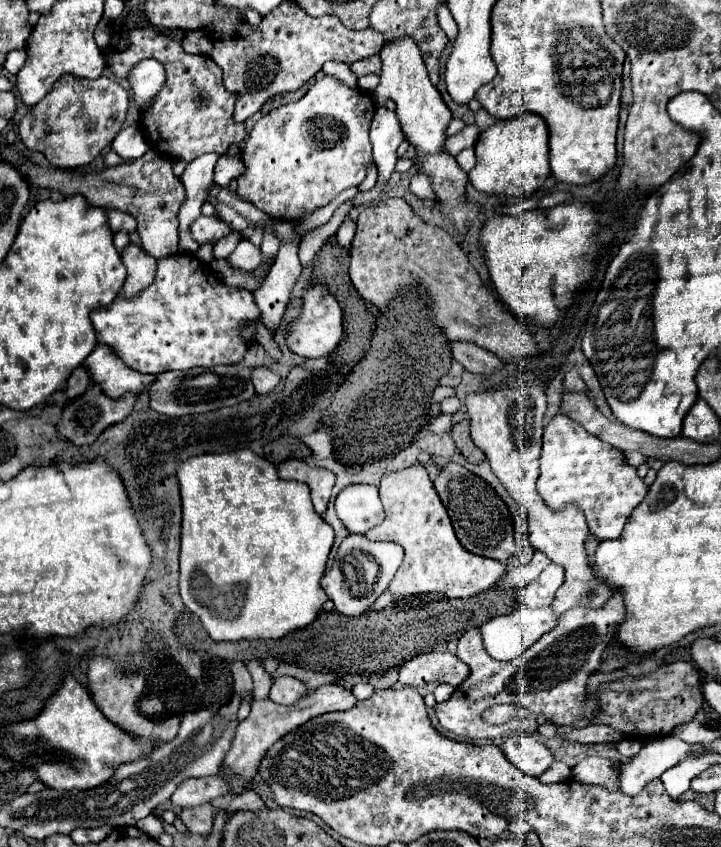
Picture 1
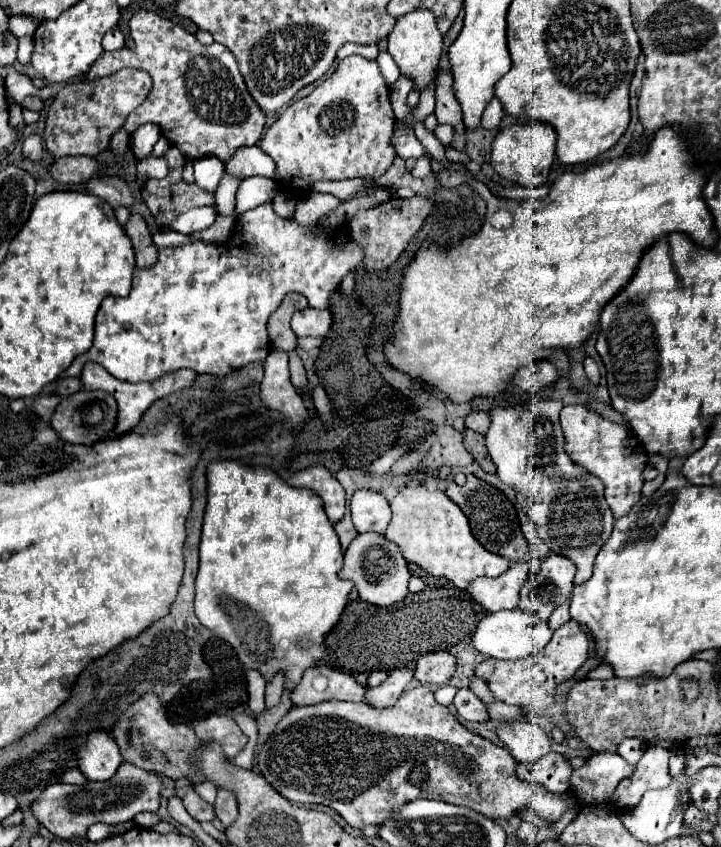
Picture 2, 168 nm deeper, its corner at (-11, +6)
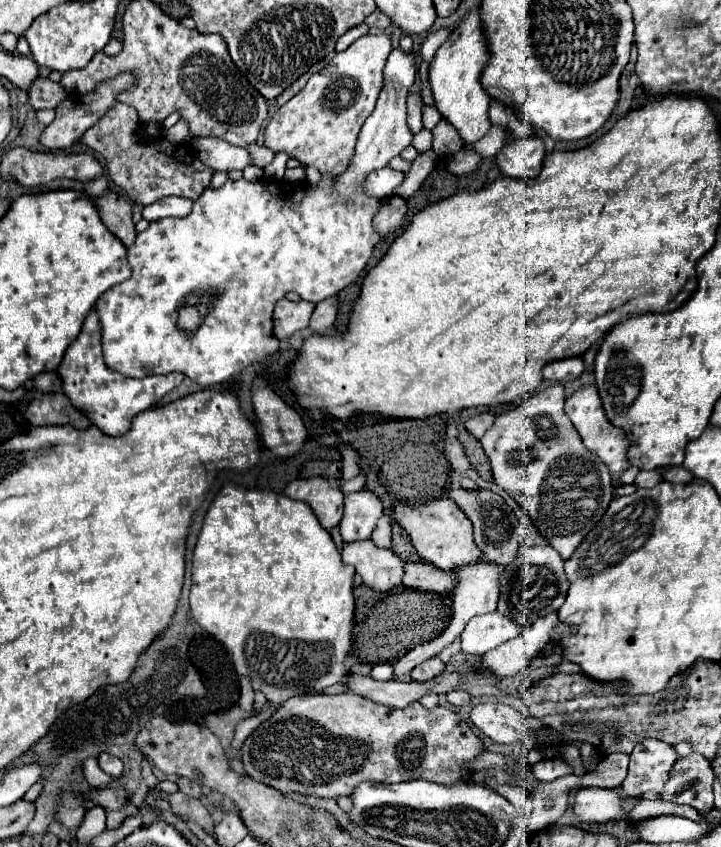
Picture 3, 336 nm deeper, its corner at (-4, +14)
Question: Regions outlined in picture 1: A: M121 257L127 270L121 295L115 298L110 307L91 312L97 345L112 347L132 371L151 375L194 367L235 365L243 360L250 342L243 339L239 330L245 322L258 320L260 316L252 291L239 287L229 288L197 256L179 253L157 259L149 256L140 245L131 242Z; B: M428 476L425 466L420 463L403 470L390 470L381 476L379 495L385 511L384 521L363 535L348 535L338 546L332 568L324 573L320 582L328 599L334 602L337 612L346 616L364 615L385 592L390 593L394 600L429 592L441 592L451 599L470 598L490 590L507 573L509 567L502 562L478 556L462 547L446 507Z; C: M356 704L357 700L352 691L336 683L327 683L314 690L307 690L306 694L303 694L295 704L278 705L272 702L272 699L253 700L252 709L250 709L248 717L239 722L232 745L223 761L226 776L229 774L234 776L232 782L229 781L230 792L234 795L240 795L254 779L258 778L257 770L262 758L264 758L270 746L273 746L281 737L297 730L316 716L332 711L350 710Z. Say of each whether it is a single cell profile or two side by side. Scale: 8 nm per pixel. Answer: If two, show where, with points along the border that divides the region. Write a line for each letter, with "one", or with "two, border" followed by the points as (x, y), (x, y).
A: two, border (157, 259), (151, 284), (130, 298), (120, 296)
B: two, border (363, 535), (377, 540), (393, 541), (404, 552), (399, 568), (387, 585), (386, 591)
C: one

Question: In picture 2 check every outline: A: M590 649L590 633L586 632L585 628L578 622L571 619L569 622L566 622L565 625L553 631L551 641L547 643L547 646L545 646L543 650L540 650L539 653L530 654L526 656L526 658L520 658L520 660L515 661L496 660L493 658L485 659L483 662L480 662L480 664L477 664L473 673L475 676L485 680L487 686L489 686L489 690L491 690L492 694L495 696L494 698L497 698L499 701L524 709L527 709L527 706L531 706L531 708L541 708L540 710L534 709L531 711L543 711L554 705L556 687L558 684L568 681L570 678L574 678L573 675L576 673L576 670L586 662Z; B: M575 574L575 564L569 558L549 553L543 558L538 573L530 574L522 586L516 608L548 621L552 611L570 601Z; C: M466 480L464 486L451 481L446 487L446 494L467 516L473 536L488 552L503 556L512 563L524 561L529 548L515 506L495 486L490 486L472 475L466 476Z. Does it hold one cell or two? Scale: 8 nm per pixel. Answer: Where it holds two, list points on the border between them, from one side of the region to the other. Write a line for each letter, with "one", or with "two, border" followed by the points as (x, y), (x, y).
A: one
B: one
C: one

